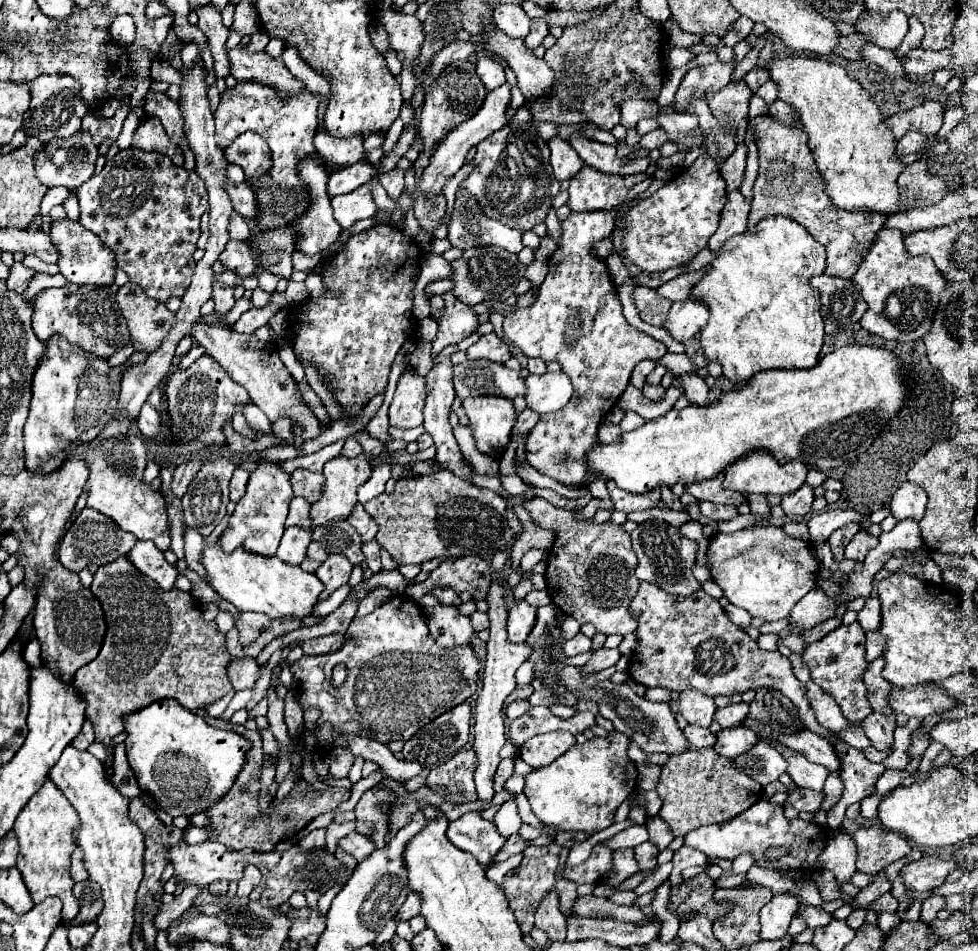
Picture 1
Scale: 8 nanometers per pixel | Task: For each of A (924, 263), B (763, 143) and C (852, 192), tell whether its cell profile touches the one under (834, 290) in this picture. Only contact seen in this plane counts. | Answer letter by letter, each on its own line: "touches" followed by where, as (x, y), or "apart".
A: touches (862, 298)
B: touches (836, 276)
C: apart

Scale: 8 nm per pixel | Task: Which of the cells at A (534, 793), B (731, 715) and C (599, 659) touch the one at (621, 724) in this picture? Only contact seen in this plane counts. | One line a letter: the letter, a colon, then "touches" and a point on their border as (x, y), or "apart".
A: touches (623, 733)
B: apart
C: touches (589, 672)

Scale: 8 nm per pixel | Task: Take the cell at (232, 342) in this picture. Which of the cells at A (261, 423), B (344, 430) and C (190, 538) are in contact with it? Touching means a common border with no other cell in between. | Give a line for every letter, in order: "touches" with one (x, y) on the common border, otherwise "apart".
A: touches (261, 410)
B: touches (315, 437)
C: apart

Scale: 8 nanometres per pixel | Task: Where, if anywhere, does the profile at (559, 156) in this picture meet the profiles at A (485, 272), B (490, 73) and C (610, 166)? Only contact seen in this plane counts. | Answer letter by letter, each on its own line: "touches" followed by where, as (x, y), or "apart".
A: apart
B: apart
C: touches (576, 151)

